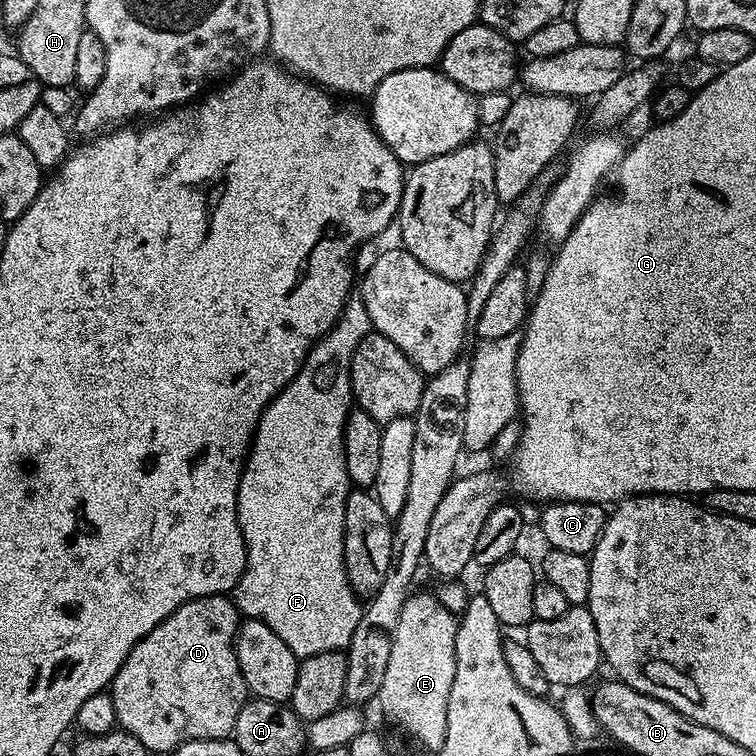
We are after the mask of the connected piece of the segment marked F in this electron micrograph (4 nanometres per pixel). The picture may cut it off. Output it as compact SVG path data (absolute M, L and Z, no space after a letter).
M349 298L344 303L344 312L338 318L336 325L313 344L297 376L264 409L260 416L260 425L256 428L256 435L252 437L252 446L244 465L244 472L240 475L240 485L236 495L236 513L238 514L240 529L244 535L246 566L244 567L244 573L240 575L240 581L236 583L234 589L236 610L241 617L266 622L266 626L270 626L270 630L274 630L274 634L278 634L278 638L282 638L282 642L286 642L286 646L290 646L290 650L298 658L347 649L361 616L362 600L347 578L347 568L344 565L343 558L344 515L346 514L346 500L350 491L350 481L346 474L346 454L344 453L344 424L348 421L348 413L353 411L354 408L352 394L354 350L358 350L362 338L366 338L371 331L373 331L373 327L370 322L370 314L366 314L366 306L358 298Z

